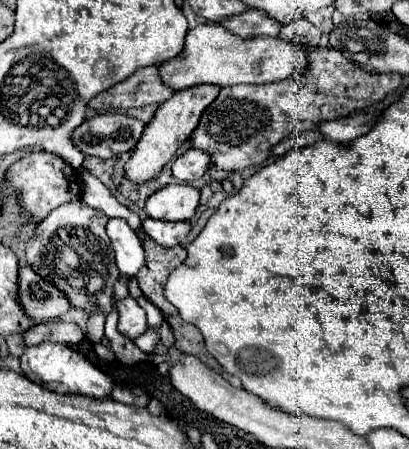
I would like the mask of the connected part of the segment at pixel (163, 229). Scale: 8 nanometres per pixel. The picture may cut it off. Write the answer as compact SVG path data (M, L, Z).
M147 217L143 221L143 229L159 245L163 245L163 247L175 247L175 245L179 245L187 237L191 225L187 221L169 223L169 221L157 221L157 219Z

